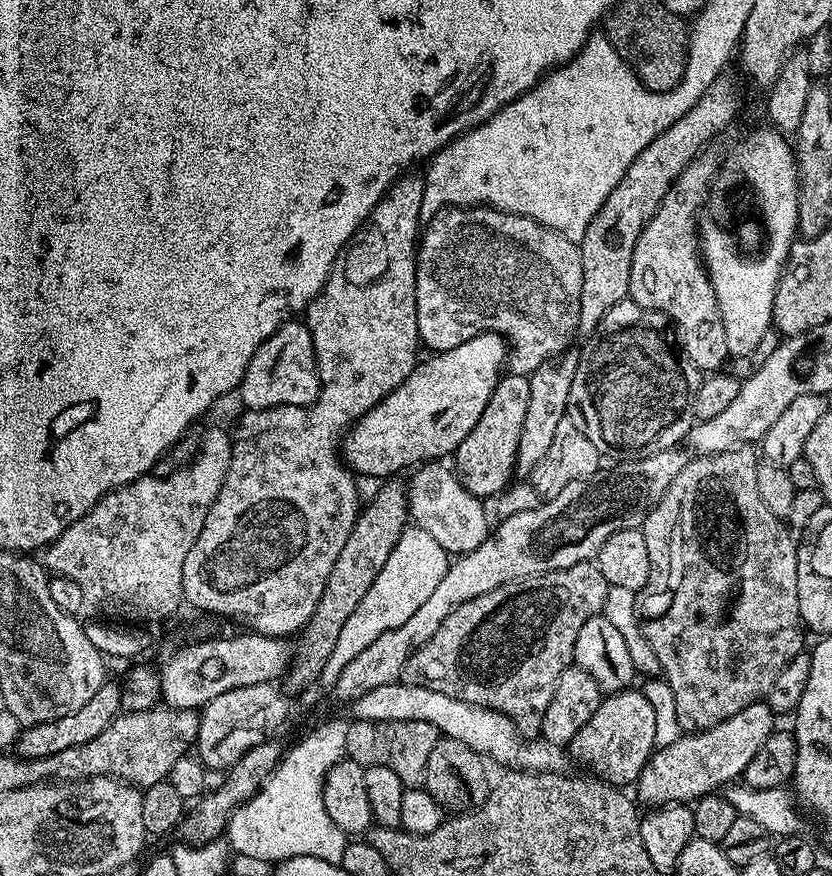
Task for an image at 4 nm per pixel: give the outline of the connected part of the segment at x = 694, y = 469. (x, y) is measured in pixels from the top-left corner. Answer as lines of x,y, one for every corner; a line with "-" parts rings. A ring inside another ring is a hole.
741,446
729,452
719,452
713,456
700,454
689,459
688,465
674,478
674,482
670,482
664,497
649,510
642,525
646,551
650,553
650,578
646,586
636,593
636,615
646,642
650,642
656,652
660,672
668,679
668,688
676,703
676,720
684,727
681,729
685,733
701,732
710,726
718,726
718,722
726,722
726,718
738,714
738,710
746,710
746,706
761,703
767,697
770,686
774,686
774,678
778,678
782,666
786,666
786,662
790,662
802,650
803,644
800,643
805,633
798,610
798,549
792,541
793,533
789,525
781,517
770,514
766,502
762,502
762,497
758,495
758,456
752,451
751,447
-
672,611
680,616
672,616

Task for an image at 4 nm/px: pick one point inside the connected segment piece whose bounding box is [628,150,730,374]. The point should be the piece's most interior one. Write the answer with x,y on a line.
667,274

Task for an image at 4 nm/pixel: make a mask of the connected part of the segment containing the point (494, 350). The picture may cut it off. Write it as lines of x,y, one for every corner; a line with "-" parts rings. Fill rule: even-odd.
483,332
472,338
470,342
464,342
462,346
454,346
454,350
446,350
445,352
437,352
429,355
429,360
421,359
412,373
407,376
393,392
386,394
386,398
382,398
382,402
375,404
361,420
357,420
351,428
347,429
346,435
342,440
342,460
344,464
360,478
363,478
363,476
384,476
380,478
392,478
400,474
396,472
406,471
405,473
407,473
409,470
415,469
421,464
440,462
445,458
451,457
453,453
455,453
456,447
466,438
466,434
470,434
470,430
474,430
478,418
482,418
482,410
486,410
486,402
490,402
490,394
494,394
494,386
499,382
502,373
505,371
508,350
509,347
503,336
500,336
496,332

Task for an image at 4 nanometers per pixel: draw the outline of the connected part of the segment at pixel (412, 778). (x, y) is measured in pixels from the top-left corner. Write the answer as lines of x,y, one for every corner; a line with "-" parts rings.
356,720
348,725
347,759
364,765
386,766
394,770
405,786
423,785
426,764
430,762
430,752
441,739
441,734
430,722
370,722

